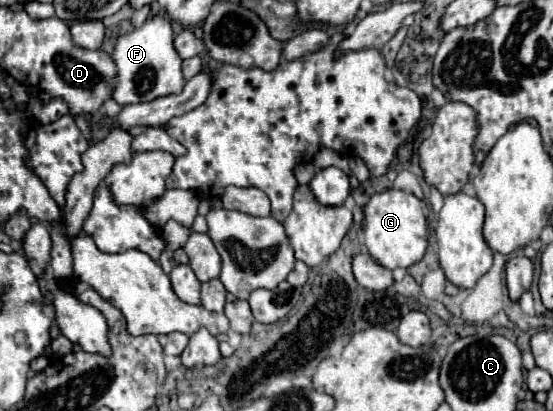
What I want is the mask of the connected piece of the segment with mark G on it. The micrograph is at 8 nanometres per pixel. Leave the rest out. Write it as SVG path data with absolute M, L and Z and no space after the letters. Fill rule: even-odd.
M386 189L382 193L374 193L364 207L364 239L370 255L388 269L410 267L418 263L428 247L422 201L412 193L400 189Z

